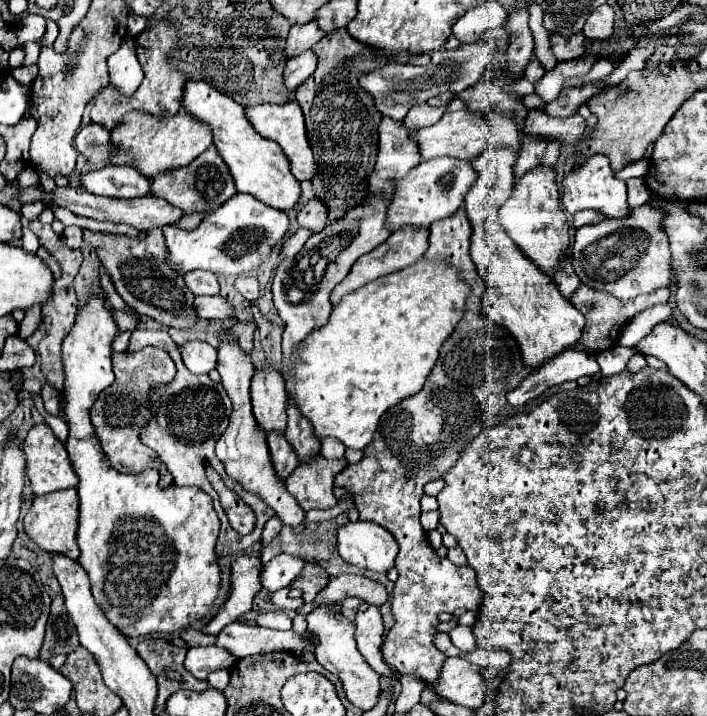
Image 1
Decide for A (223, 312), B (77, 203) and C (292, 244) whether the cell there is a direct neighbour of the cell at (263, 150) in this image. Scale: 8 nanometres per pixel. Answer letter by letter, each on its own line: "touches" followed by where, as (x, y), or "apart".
A: apart
B: apart
C: apart

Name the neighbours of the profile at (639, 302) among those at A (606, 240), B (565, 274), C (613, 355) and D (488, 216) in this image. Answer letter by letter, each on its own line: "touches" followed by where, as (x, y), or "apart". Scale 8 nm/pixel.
A: touches (623, 298)
B: touches (575, 292)
C: touches (606, 349)
D: touches (584, 318)

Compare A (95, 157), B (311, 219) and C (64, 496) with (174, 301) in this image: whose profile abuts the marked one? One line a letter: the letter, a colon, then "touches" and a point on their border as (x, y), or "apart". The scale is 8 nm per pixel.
A: apart
B: apart
C: apart

